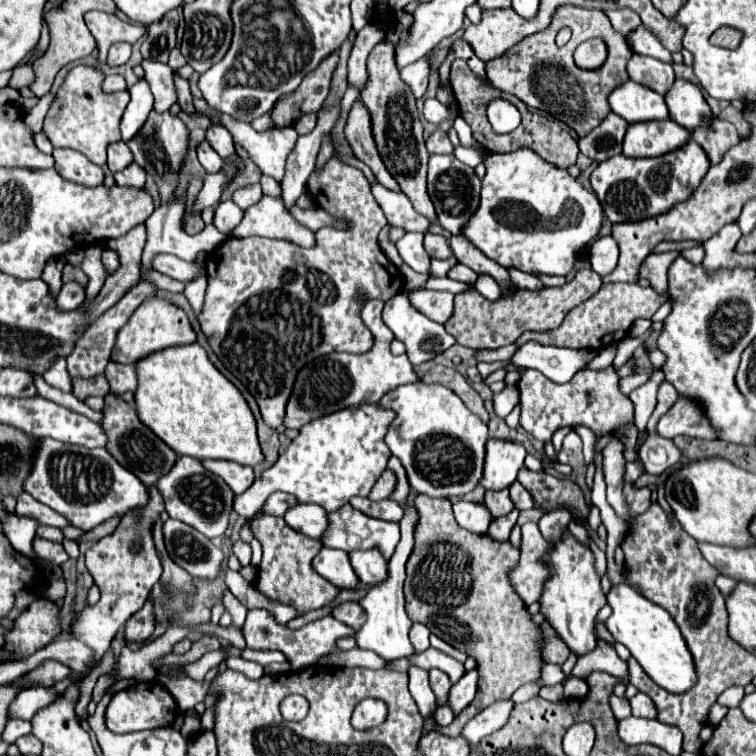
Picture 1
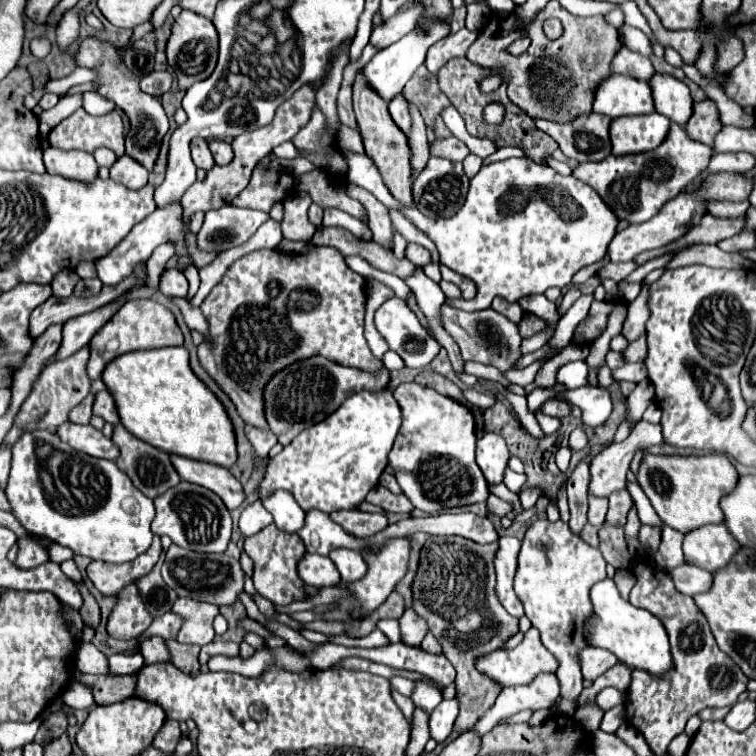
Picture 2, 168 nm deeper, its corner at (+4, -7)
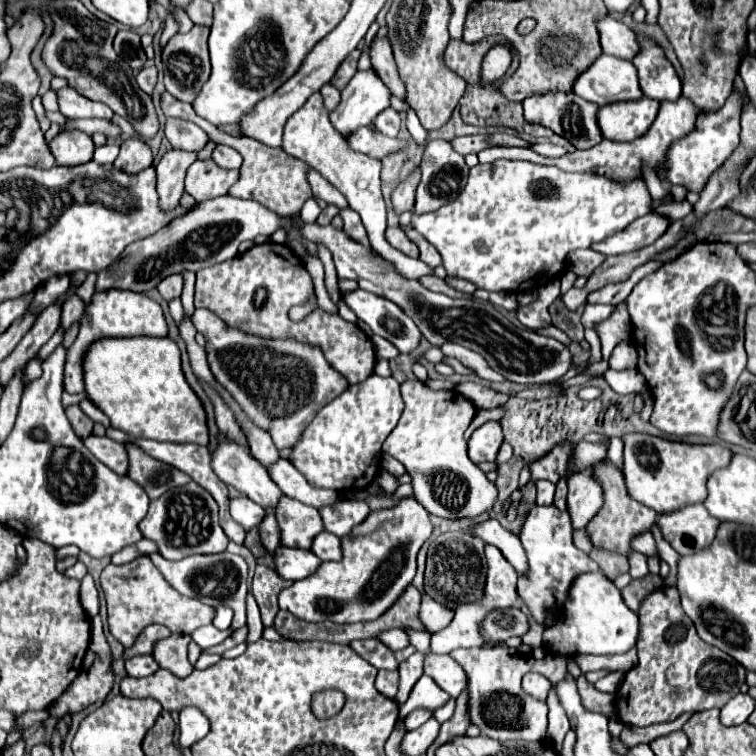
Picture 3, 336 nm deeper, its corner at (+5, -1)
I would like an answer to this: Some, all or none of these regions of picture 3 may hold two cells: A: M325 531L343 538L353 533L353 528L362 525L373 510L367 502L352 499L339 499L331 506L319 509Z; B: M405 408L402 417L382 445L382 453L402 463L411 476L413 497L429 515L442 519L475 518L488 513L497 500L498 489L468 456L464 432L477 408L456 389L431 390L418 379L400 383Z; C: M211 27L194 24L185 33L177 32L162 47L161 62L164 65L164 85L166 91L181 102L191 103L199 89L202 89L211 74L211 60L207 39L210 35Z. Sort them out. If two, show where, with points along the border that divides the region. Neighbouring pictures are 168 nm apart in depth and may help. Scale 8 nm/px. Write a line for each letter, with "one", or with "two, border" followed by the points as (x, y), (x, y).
A: one
B: one
C: one

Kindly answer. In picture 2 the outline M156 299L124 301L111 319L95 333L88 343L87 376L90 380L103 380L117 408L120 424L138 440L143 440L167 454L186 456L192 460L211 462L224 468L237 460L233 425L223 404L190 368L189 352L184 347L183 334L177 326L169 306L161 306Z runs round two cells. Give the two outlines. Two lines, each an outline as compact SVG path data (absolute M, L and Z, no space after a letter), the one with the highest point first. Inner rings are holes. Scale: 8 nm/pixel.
M140 299L124 301L122 306L111 319L95 333L88 343L90 349L89 360L87 361L87 376L90 380L99 380L107 364L114 361L117 356L126 352L147 351L150 349L161 349L183 345L183 334L177 326L173 311L169 306L161 306L154 302L156 299Z
M184 345L126 352L107 364L100 379L105 382L106 391L115 401L120 424L135 438L143 440L169 455L186 456L192 460L211 462L211 464L229 469L237 460L232 422L215 394L211 393L205 384L195 376L189 365L189 356Z

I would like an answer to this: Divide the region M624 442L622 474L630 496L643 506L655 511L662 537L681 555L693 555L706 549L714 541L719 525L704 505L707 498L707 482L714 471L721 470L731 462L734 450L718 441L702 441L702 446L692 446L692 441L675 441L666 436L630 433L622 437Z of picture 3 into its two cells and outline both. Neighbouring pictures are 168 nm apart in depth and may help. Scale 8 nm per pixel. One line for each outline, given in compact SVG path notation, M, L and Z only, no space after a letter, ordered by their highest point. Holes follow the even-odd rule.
M630 433L622 437L624 442L622 474L630 496L656 514L670 514L686 506L704 504L707 498L707 482L714 471L721 470L731 462L734 450L718 441L702 441L702 446L692 446L692 441L675 441L666 436L657 437L648 434Z
M704 504L686 506L682 510L657 516L662 537L681 555L693 555L714 541L719 525Z

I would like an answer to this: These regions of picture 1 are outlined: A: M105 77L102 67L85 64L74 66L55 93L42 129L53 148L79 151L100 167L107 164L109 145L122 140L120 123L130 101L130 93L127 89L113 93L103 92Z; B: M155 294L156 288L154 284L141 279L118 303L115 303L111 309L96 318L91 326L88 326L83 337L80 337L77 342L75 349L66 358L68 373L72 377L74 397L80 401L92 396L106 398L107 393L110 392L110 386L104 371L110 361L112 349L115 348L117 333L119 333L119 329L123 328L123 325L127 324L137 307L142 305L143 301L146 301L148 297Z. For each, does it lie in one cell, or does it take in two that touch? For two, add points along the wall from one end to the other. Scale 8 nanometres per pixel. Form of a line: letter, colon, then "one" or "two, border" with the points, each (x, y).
A: one
B: two, border (103, 374), (100, 373), (88, 377), (75, 376), (72, 378)

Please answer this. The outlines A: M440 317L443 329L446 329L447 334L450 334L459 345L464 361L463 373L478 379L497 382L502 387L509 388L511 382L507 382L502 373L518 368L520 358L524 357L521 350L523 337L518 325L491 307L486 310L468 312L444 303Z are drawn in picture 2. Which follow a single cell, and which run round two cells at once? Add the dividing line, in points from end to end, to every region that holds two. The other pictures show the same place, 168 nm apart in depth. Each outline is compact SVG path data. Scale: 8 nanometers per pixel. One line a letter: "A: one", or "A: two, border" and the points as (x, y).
A: two, border (464, 361), (472, 360), (488, 364), (497, 367), (502, 372)

